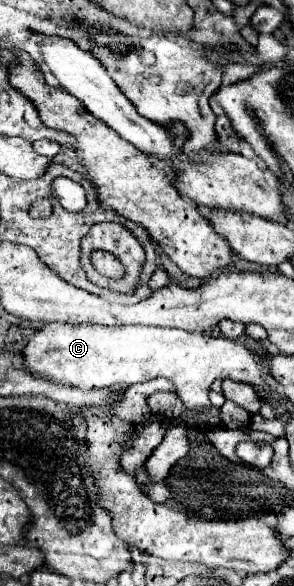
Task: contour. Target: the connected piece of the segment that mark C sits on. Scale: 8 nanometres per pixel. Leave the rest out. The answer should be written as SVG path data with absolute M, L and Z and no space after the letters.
M46 324L44 328L36 330L30 342L24 348L24 364L30 372L54 380L54 382L64 382L74 388L122 388L122 386L132 386L138 382L152 380L156 376L168 378L174 388L178 398L184 402L186 408L204 408L202 414L198 416L182 416L188 424L212 424L221 425L220 408L210 406L208 392L210 384L216 378L230 378L246 384L256 384L264 386L264 374L266 364L262 358L256 362L256 354L252 354L244 344L228 340L224 336L214 338L210 332L200 334L200 332L184 332L176 328L152 328L152 326L120 326L120 328L100 328L94 324L84 324L84 326L70 326L70 324Z

